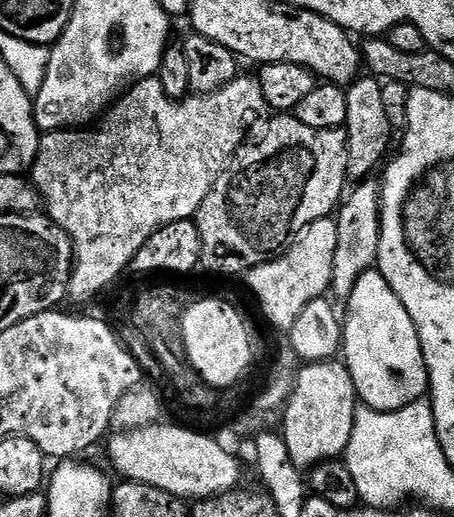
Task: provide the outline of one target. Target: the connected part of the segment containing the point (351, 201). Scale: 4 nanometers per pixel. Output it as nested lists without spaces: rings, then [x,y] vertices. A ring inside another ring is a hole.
[[[361,182],[357,186],[360,188],[341,202],[335,216],[338,225],[338,249],[334,249],[334,273],[330,291],[331,294],[336,294],[340,301],[347,300],[362,273],[376,267],[380,240],[380,183],[372,182]]]

